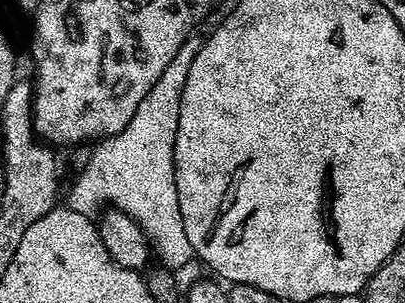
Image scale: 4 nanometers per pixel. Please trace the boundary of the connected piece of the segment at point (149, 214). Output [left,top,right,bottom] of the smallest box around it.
[67,33,202,273]

